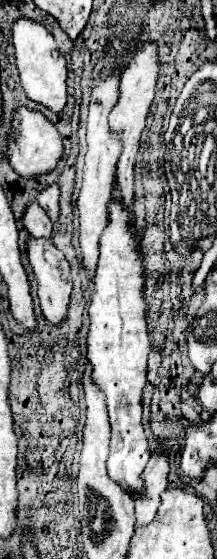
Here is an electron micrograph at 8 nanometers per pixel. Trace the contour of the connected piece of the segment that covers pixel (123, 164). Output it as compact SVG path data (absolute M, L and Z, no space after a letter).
M144 43L140 47L140 51L132 57L132 61L128 63L128 67L122 73L120 79L120 101L114 107L114 111L110 113L110 127L114 131L122 131L122 139L124 139L124 149L122 155L118 159L118 183L120 183L120 191L122 191L122 203L128 211L132 211L132 201L134 201L134 159L136 153L140 149L140 135L146 127L146 117L150 113L150 105L154 101L154 93L156 93L156 83L158 83L158 73L160 73L160 59L158 59L158 45L156 43Z

